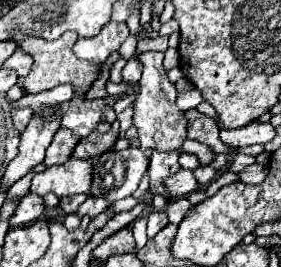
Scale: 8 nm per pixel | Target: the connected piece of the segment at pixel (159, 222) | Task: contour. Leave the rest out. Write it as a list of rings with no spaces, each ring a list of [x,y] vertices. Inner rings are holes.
[[[153,210],[147,218],[147,236],[153,238],[165,226],[167,226],[167,212],[165,210]]]

